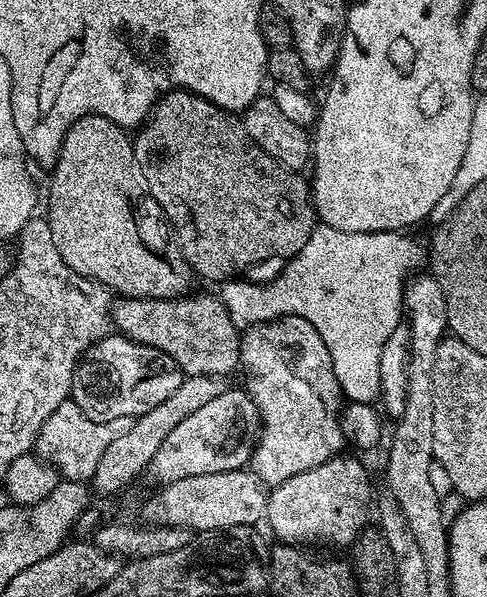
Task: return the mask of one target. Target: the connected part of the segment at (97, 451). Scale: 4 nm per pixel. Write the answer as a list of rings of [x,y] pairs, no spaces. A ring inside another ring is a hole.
[[[71,399],[59,403],[51,415],[43,423],[33,441],[36,456],[46,465],[53,466],[66,481],[88,482],[95,475],[95,467],[99,467],[99,459],[103,459],[103,451],[118,437],[132,427],[134,418],[124,417],[107,423],[95,423],[79,411],[79,407]]]

